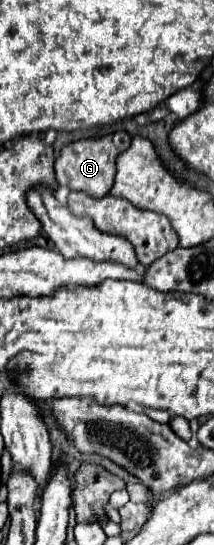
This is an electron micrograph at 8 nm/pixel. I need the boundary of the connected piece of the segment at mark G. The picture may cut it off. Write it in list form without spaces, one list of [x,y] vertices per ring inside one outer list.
[[[119,130],[103,138],[87,138],[87,140],[65,144],[55,160],[57,182],[71,190],[83,190],[95,198],[107,196],[115,180],[115,160],[123,150],[129,148],[129,144],[131,144],[131,136],[125,130]]]

